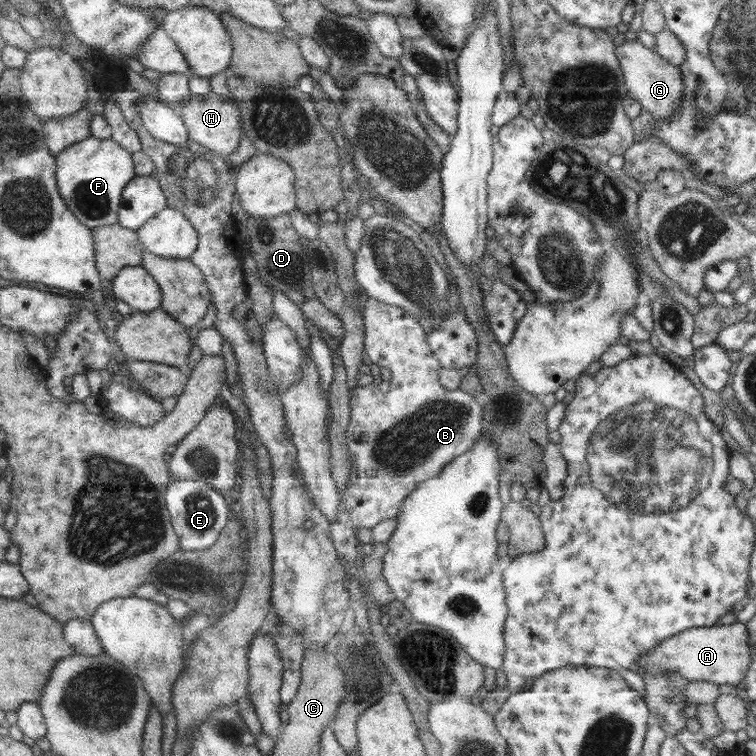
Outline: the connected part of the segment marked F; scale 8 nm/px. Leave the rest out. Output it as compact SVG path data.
M92 136L67 148L57 160L60 193L76 216L94 230L120 223L123 194L137 176L135 154L113 138L100 140Z

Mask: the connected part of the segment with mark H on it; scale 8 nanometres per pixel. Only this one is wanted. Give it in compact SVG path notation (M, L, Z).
M214 92L208 95L193 95L191 99L182 104L183 118L188 125L190 138L201 144L204 150L212 150L218 154L232 157L238 152L242 144L242 127L246 127L240 119L240 110L232 99L222 98Z

